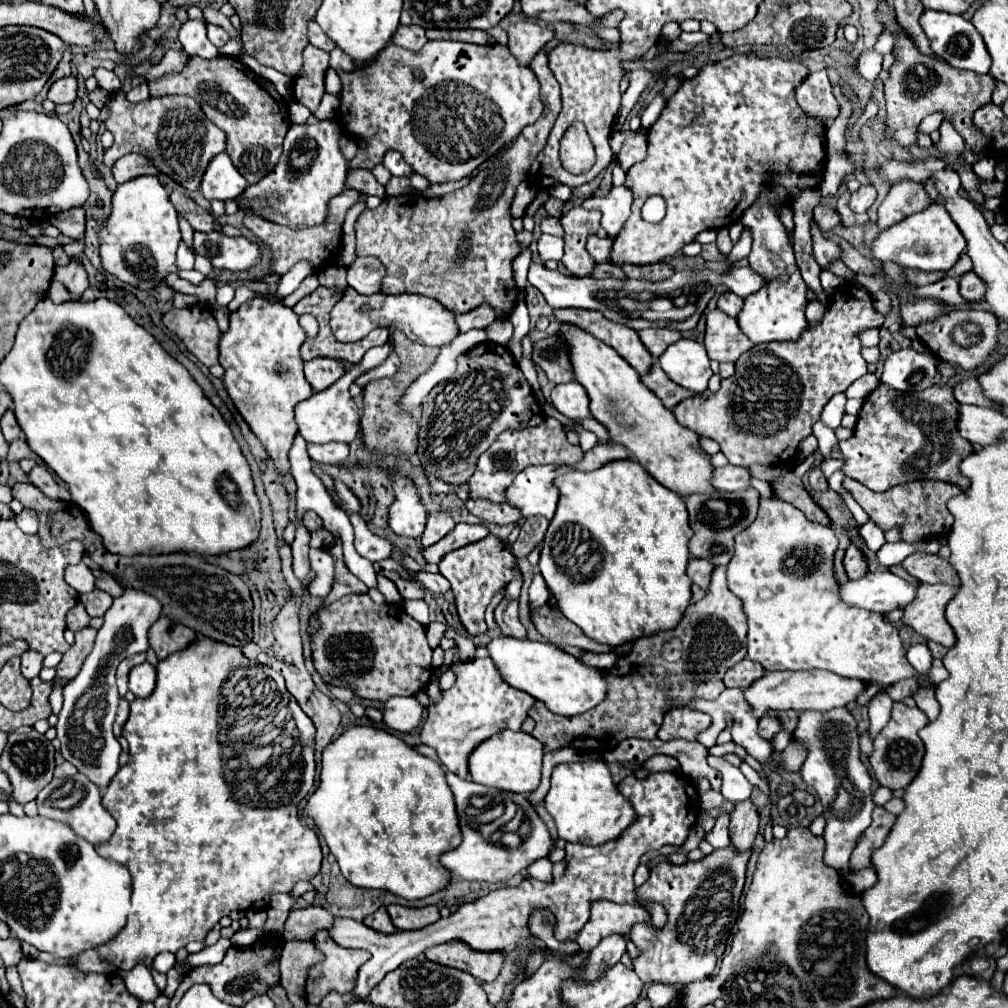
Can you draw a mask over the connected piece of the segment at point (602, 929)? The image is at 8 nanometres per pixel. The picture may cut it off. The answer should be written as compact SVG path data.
M594 901L590 919L576 933L576 943L582 951L592 951L602 937L612 933L628 933L634 923L648 921L648 913L640 905L616 905L614 901Z

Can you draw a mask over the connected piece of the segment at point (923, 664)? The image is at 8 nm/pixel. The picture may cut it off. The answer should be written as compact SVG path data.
M912 645L906 653L908 657L908 663L920 673L920 687L928 687L930 685L930 679L928 679L928 671L930 671L930 665L932 665L932 657L930 657L930 651L926 645Z

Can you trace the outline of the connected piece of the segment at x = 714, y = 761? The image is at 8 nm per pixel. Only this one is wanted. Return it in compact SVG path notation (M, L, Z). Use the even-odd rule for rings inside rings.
M708 756L708 764L717 770L722 776L720 792L731 802L748 799L751 796L753 786L748 782L742 772L724 757Z

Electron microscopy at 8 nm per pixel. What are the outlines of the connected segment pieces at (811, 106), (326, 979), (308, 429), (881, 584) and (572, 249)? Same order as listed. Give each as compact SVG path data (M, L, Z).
M826 69L810 73L796 87L796 101L806 115L818 119L824 127L830 127L840 113L838 101L832 95L832 85L828 81Z
M326 931L314 935L314 945L324 953L324 961L312 965L306 981L306 999L318 1005L328 991L348 993L356 985L356 973L362 963L368 961L370 953L362 949L346 949L336 945Z
M387 342L386 344L369 349L364 355L358 367L346 371L344 377L340 377L340 381L332 383L328 389L314 393L312 397L304 399L300 405L296 405L296 423L298 423L298 433L308 441L308 443L352 443L358 435L360 429L360 415L358 415L358 407L350 397L350 385L354 383L354 379L360 373L366 373L370 369L377 367L394 351L394 346Z
M852 516L849 517L848 524L848 533L851 542L854 543L854 537L858 535L860 545L857 546L866 554L868 562L870 562L871 571L868 571L864 577L856 579L856 581L846 581L846 583L838 585L840 599L846 605L852 605L852 607L858 607L858 609L868 609L868 611L878 611L878 613L886 613L886 611L894 611L894 609L904 609L912 601L912 597L916 595L916 587L910 585L910 583L906 583L904 579L896 577L894 573L890 573L887 567L875 561L877 560L876 553L870 551L859 534L852 531L854 525L856 525L856 521Z
M582 205L570 207L562 217L564 257L562 263L572 275L592 275L596 261L586 251L586 239L600 229L600 211L586 211Z

